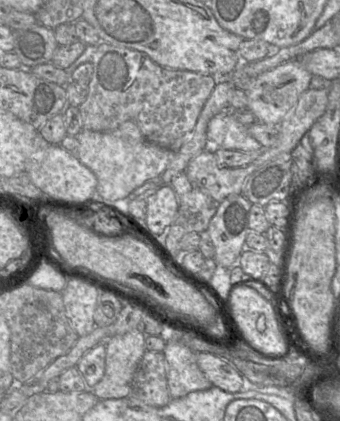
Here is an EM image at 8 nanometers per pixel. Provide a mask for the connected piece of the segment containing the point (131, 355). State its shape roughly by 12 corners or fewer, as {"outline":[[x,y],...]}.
{"outline":[[138,329],[107,341],[105,372],[90,388],[121,399],[146,352]]}

